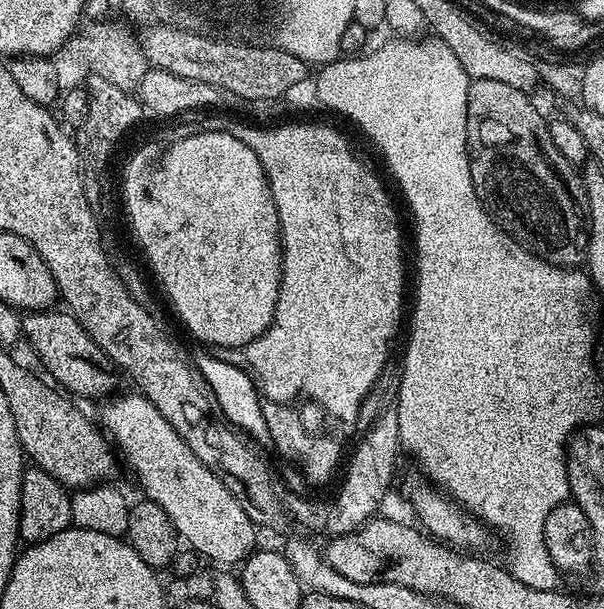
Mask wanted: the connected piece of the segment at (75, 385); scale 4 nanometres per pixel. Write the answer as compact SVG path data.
M47 309L45 311L28 311L21 316L22 320L22 335L24 339L34 346L34 351L38 354L40 362L46 366L46 371L51 375L49 378L63 392L74 395L87 395L88 398L94 399L97 395L105 396L106 382L109 381L110 375L102 368L104 364L104 356L101 347L96 345L96 341L85 331L80 325L80 321L74 315L71 315L69 310Z

